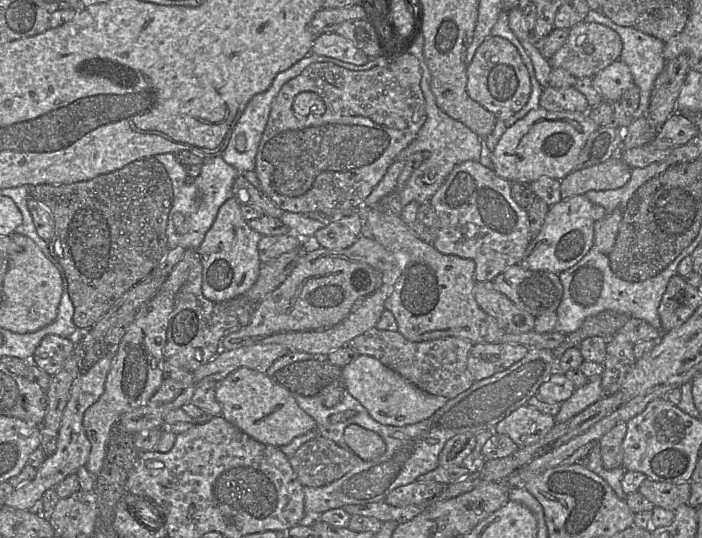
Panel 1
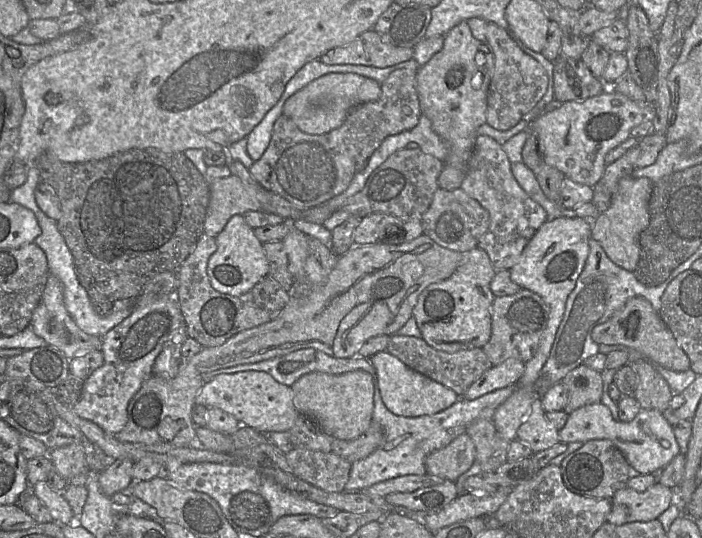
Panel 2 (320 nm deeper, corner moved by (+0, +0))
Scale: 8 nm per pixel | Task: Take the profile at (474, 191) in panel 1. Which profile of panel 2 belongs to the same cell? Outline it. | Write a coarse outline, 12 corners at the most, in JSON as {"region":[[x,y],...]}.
{"region":[[477,137],[460,189],[489,213],[477,248],[510,270],[547,221],[507,154]]}

